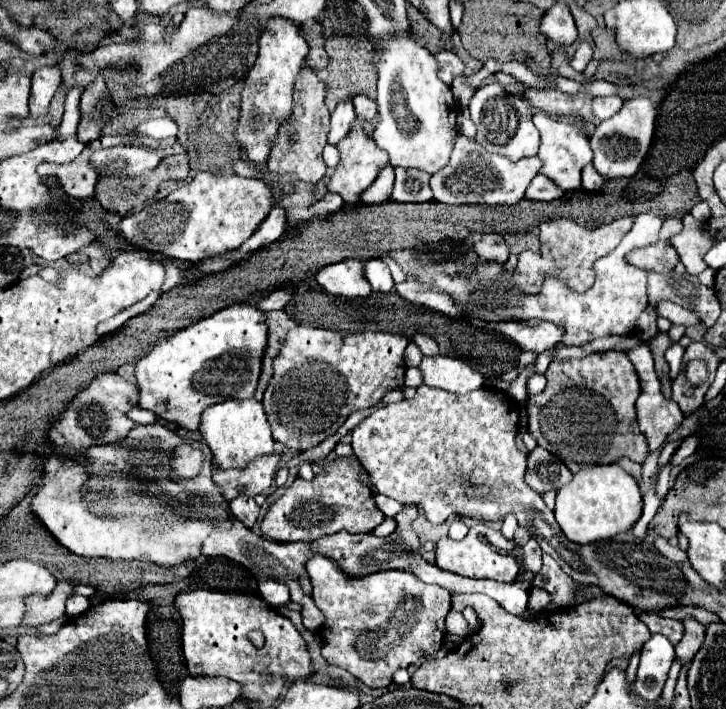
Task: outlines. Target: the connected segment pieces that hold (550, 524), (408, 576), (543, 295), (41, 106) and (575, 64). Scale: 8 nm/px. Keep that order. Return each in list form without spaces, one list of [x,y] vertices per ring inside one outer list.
[[[420,386],[416,388],[416,396],[412,400],[402,400],[378,408],[362,424],[358,424],[352,430],[352,448],[360,464],[368,470],[378,494],[394,498],[402,504],[420,504],[428,514],[430,524],[442,524],[452,514],[460,512],[470,518],[496,522],[508,512],[512,512],[516,514],[518,524],[528,528],[530,534],[536,536],[538,542],[542,542],[542,550],[550,554],[574,582],[598,586],[604,594],[614,596],[620,602],[642,612],[660,612],[664,608],[676,608],[688,590],[688,582],[682,574],[682,568],[662,556],[650,538],[636,538],[632,532],[616,534],[616,542],[610,542],[610,550],[614,552],[606,550],[604,556],[610,564],[602,564],[602,554],[592,544],[576,544],[564,536],[564,532],[554,520],[554,512],[548,510],[542,496],[532,492],[524,482],[526,454],[522,454],[514,444],[518,422],[518,404],[496,388],[482,386],[468,394],[450,394],[440,392],[436,388]]]
[[[312,556],[306,568],[314,586],[314,602],[326,616],[320,628],[322,656],[368,688],[392,684],[398,668],[408,668],[418,658],[434,656],[442,648],[444,618],[450,612],[450,594],[444,588],[428,586],[406,570],[384,570],[350,580],[336,562],[324,556]]]
[[[640,214],[634,220],[632,230],[622,238],[618,248],[610,252],[608,256],[596,260],[594,270],[596,270],[596,282],[594,286],[584,292],[576,294],[570,288],[566,288],[564,282],[556,282],[554,278],[548,278],[544,282],[542,292],[536,296],[524,296],[520,292],[512,294],[512,288],[508,282],[500,282],[500,266],[496,262],[484,262],[482,270],[480,266],[472,266],[466,270],[466,274],[460,276],[446,276],[446,274],[432,274],[432,272],[418,272],[414,274],[420,282],[426,286],[434,286],[440,292],[446,292],[454,298],[456,306],[460,312],[474,312],[482,314],[486,322],[502,322],[502,320],[520,320],[520,318],[540,318],[540,320],[550,320],[556,324],[566,324],[566,332],[562,342],[566,346],[578,346],[584,342],[590,342],[598,336],[610,336],[610,334],[628,334],[632,328],[636,328],[636,320],[640,312],[648,306],[648,290],[646,290],[646,278],[648,274],[640,268],[632,268],[624,256],[632,248],[642,248],[652,244],[658,238],[658,230],[662,226],[662,220],[654,214]]]
[[[44,66],[38,68],[32,76],[32,92],[30,92],[30,114],[44,116],[48,112],[50,100],[60,86],[60,66]]]
[[[580,42],[580,44],[578,44],[578,50],[576,50],[574,56],[570,58],[570,66],[572,66],[576,72],[584,72],[586,64],[588,64],[590,58],[592,58],[592,52],[594,52],[594,48],[592,48],[588,42]]]

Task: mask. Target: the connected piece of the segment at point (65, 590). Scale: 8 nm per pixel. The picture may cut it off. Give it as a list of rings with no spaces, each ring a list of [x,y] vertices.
[[[58,582],[52,596],[30,596],[24,600],[26,612],[22,616],[22,624],[26,626],[42,626],[52,620],[64,616],[64,604],[72,592],[72,582]]]

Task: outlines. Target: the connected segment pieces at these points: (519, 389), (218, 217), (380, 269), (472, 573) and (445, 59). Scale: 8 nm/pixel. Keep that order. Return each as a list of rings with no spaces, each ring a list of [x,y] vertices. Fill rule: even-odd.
[[[526,370],[520,372],[518,380],[512,382],[512,384],[510,384],[510,390],[508,390],[508,394],[510,394],[516,402],[520,402],[520,404],[522,404],[522,400],[526,398],[526,388],[524,388],[524,384],[526,384]]]
[[[198,172],[190,184],[174,190],[164,200],[144,206],[144,210],[124,216],[118,222],[120,236],[138,250],[164,254],[166,258],[200,262],[208,256],[226,254],[240,248],[244,240],[266,220],[274,206],[272,184],[242,176]]]
[[[380,258],[364,260],[364,278],[370,282],[374,292],[390,292],[394,286],[390,268]]]
[[[486,524],[472,526],[464,540],[452,540],[448,536],[442,536],[436,542],[436,566],[440,570],[456,572],[466,578],[490,578],[498,582],[514,582],[520,570],[516,560],[516,542],[506,540],[498,530]]]
[[[442,50],[440,54],[436,54],[436,60],[440,64],[440,80],[446,82],[446,84],[452,84],[452,80],[456,76],[462,76],[464,72],[464,62],[454,54],[454,52],[448,52],[448,50]]]

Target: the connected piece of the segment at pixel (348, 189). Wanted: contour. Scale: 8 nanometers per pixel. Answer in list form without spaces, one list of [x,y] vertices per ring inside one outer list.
[[[356,118],[352,122],[352,126],[350,126],[350,132],[336,144],[338,150],[342,152],[342,162],[336,166],[336,170],[334,170],[334,174],[332,174],[332,178],[328,182],[330,192],[340,194],[342,200],[348,202],[348,204],[358,204],[360,202],[360,198],[358,198],[360,192],[364,192],[376,180],[378,172],[388,164],[388,152],[384,152],[384,150],[380,150],[376,146],[372,136],[368,136],[364,132],[362,124],[366,124],[366,120]]]

